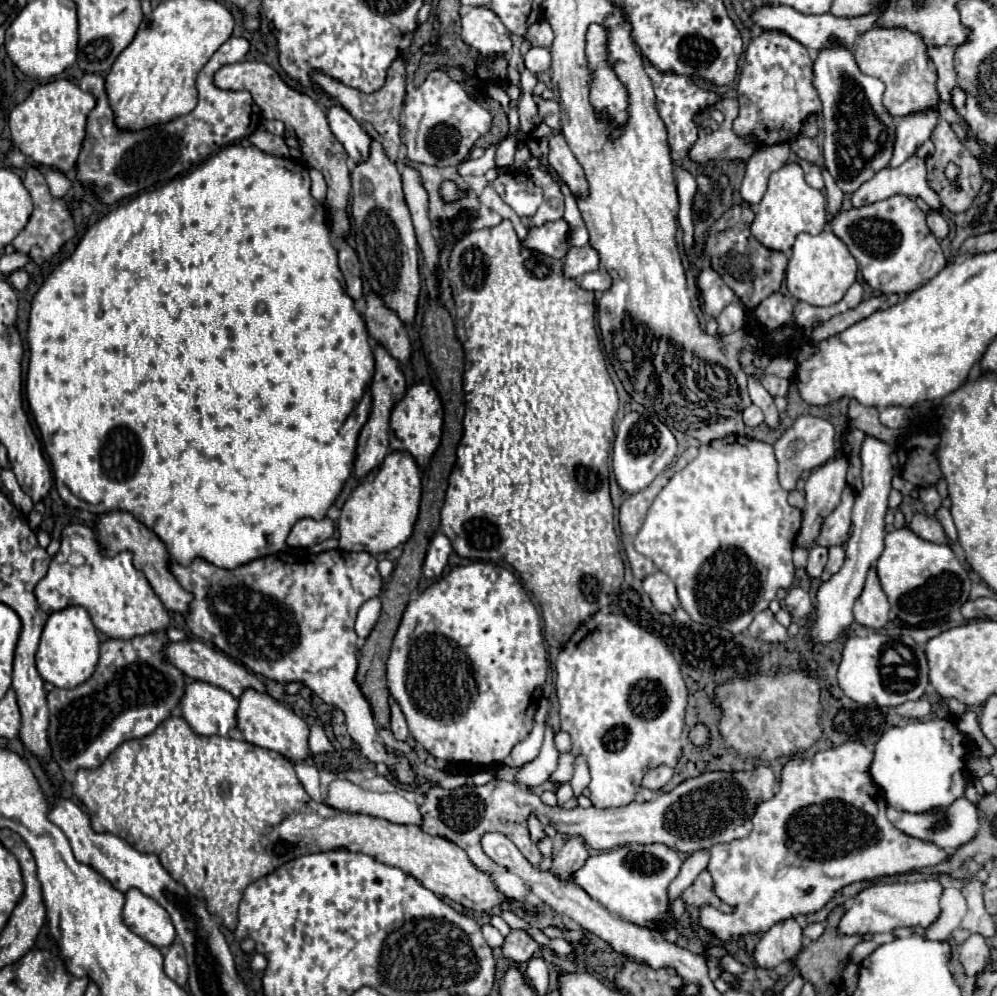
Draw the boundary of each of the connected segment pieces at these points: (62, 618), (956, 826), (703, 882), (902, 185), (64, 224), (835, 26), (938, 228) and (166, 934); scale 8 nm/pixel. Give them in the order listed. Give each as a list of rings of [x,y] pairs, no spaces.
[[[69,606],[61,612],[53,612],[43,628],[41,642],[35,654],[37,670],[41,678],[57,688],[75,688],[91,678],[99,660],[99,638],[89,612],[81,606]]]
[[[967,798],[955,800],[951,806],[947,808],[935,808],[931,812],[925,814],[909,814],[909,812],[901,812],[895,808],[887,808],[887,818],[891,820],[891,824],[895,828],[899,828],[901,832],[909,834],[909,836],[917,836],[921,840],[933,840],[933,844],[941,844],[941,848],[959,848],[965,842],[973,840],[977,830],[979,830],[979,814],[977,814],[977,806],[971,804]]]
[[[701,872],[695,880],[695,884],[691,884],[685,892],[683,892],[683,900],[687,906],[715,906],[718,910],[730,913],[733,911],[731,906],[725,904],[722,901],[719,901],[717,894],[713,892],[713,878],[707,874],[707,872]]]
[[[911,156],[897,168],[883,168],[879,170],[871,180],[863,182],[853,194],[851,202],[853,206],[861,204],[873,204],[877,200],[885,200],[895,194],[905,194],[909,198],[923,198],[929,208],[941,212],[941,200],[939,196],[927,186],[927,172],[925,172],[925,160]]]
[[[13,148],[13,150],[7,154],[7,166],[9,166],[9,168],[19,168],[19,166],[25,166],[25,168],[27,168],[23,184],[25,188],[29,190],[29,194],[31,194],[31,198],[33,198],[33,204],[35,204],[33,214],[31,214],[27,226],[25,226],[25,228],[21,230],[21,234],[11,242],[11,246],[15,248],[15,252],[27,254],[31,262],[35,262],[37,266],[41,266],[41,264],[47,262],[51,256],[55,256],[67,240],[71,240],[71,238],[75,236],[73,216],[71,216],[71,212],[69,212],[69,206],[67,206],[67,202],[65,202],[65,198],[55,198],[55,196],[51,196],[45,178],[35,170],[35,164],[33,164],[29,158],[25,158],[17,148]]]
[[[765,6],[765,8],[759,8],[753,12],[753,20],[757,22],[757,26],[761,26],[763,30],[765,28],[777,28],[789,36],[793,36],[797,42],[801,42],[805,48],[809,50],[817,50],[817,48],[823,48],[827,44],[827,40],[831,36],[837,36],[841,40],[841,44],[845,44],[847,48],[853,46],[855,38],[859,34],[865,34],[867,30],[871,30],[877,22],[877,18],[881,16],[881,10],[885,6],[879,6],[877,10],[873,10],[871,14],[867,16],[859,16],[859,18],[835,18],[833,14],[821,14],[821,16],[805,16],[789,6]]]
[[[929,212],[927,214],[927,226],[929,230],[935,234],[937,240],[943,240],[949,232],[949,226],[947,226],[947,220],[941,216],[941,214],[935,214],[935,212]]]
[[[137,888],[125,892],[123,922],[131,932],[157,948],[167,948],[175,940],[175,928],[167,910]]]

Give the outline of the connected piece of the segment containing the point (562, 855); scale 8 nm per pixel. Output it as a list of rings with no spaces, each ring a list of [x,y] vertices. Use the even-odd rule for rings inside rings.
[[[569,838],[563,848],[557,852],[557,856],[553,856],[553,866],[551,872],[565,880],[565,882],[573,882],[573,874],[583,868],[585,860],[589,858],[585,844],[581,844],[581,838]]]

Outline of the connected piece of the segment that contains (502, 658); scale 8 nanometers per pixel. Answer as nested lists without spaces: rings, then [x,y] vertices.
[[[471,562],[467,566],[455,566],[451,568],[449,574],[441,576],[437,582],[433,582],[429,588],[425,588],[417,600],[411,600],[405,608],[403,620],[399,624],[399,630],[393,638],[391,644],[391,654],[387,660],[387,682],[389,682],[389,692],[393,690],[393,698],[401,704],[401,710],[407,718],[409,724],[409,732],[415,738],[417,744],[421,744],[429,754],[433,754],[435,758],[441,760],[449,760],[449,762],[473,762],[473,764],[497,764],[503,762],[511,748],[525,740],[527,734],[531,732],[533,726],[533,716],[531,710],[535,712],[535,702],[533,696],[537,694],[537,686],[541,690],[545,678],[547,678],[547,650],[543,644],[543,632],[541,632],[541,616],[537,612],[537,608],[533,606],[531,598],[527,596],[525,588],[521,586],[521,582],[515,578],[513,572],[509,572],[507,568],[491,562]]]

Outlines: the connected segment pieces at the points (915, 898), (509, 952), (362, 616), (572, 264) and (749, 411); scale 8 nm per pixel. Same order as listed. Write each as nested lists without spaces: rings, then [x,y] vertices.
[[[917,880],[917,882],[881,882],[871,884],[855,896],[855,902],[847,908],[839,922],[839,934],[875,934],[891,932],[895,926],[923,926],[929,928],[939,916],[939,898],[943,886],[937,880]]]
[[[511,930],[511,934],[505,938],[503,954],[511,962],[521,964],[521,962],[531,960],[533,954],[537,952],[537,948],[539,948],[539,944],[525,930]]]
[[[379,598],[367,600],[367,602],[359,608],[357,622],[355,622],[355,632],[359,634],[359,642],[361,642],[361,644],[365,642],[365,638],[369,636],[369,632],[371,632],[373,626],[377,624],[379,614],[381,614],[381,600],[379,600]]]
[[[571,246],[567,250],[565,256],[565,266],[563,266],[563,274],[565,278],[581,278],[587,272],[595,272],[599,268],[599,260],[597,260],[597,252],[593,252],[593,248],[583,246],[583,248],[575,248]]]
[[[755,404],[745,408],[743,422],[745,422],[745,426],[759,426],[759,424],[763,424],[763,412],[761,412],[761,408],[757,408]]]

